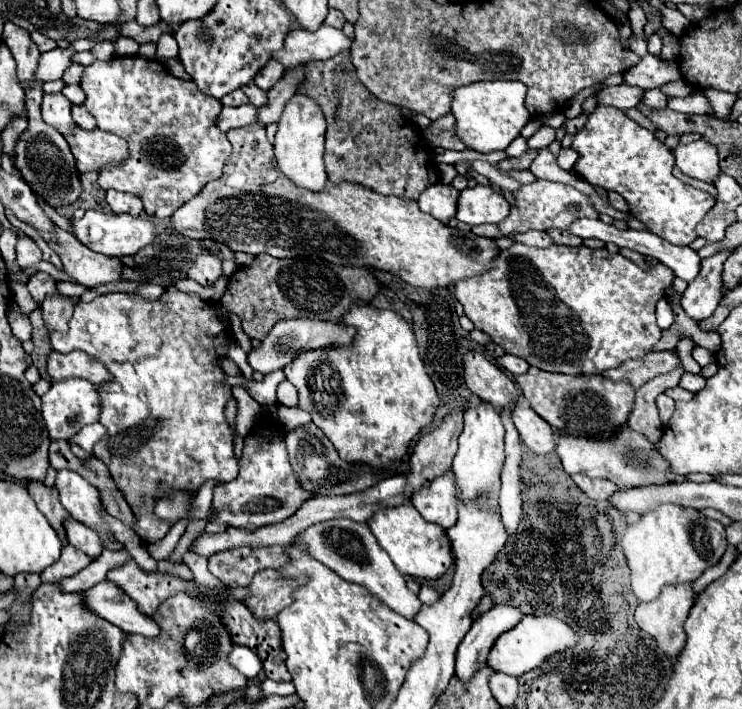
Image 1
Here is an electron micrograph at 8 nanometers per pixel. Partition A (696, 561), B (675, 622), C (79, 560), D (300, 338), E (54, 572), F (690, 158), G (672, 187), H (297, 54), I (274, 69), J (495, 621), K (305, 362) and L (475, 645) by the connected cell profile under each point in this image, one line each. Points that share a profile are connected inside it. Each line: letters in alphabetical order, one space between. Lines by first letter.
A
B
C E
D
F
G
H
I
J L
K

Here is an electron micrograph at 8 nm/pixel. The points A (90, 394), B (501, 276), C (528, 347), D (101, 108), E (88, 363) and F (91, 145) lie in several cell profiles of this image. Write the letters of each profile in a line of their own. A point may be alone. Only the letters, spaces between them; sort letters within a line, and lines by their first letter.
A
B C
D
E
F

